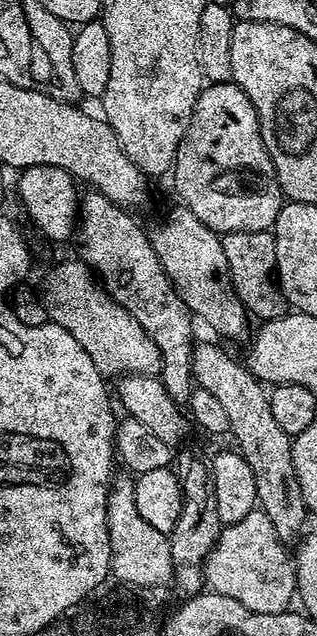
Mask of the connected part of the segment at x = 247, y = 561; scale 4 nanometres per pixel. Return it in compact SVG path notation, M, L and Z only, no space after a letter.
M259 509L246 513L242 521L221 526L220 536L204 562L204 582L222 597L234 597L238 605L254 613L282 613L286 610L280 588L282 541L270 525L270 517Z

